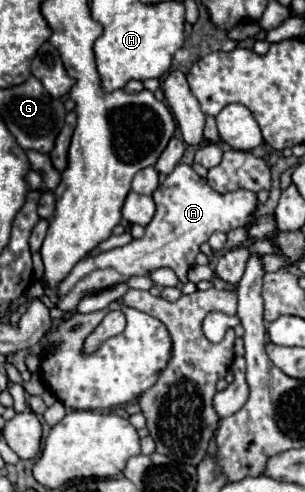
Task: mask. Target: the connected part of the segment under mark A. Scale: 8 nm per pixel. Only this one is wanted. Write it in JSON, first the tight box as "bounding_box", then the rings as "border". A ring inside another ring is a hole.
{"bounding_box":[58,164,256,310],"border":[[[178,164],[154,190],[152,198],[156,202],[156,214],[146,226],[146,234],[122,248],[114,248],[98,256],[88,256],[80,260],[72,268],[72,272],[58,284],[60,310],[74,310],[80,298],[126,282],[130,276],[146,276],[148,272],[162,266],[172,268],[180,282],[188,282],[186,274],[194,266],[194,258],[200,252],[200,244],[206,242],[216,230],[228,232],[234,228],[248,226],[254,218],[256,208],[254,192],[236,190],[222,196],[214,192],[208,186],[206,178],[200,178],[188,164]]]}

